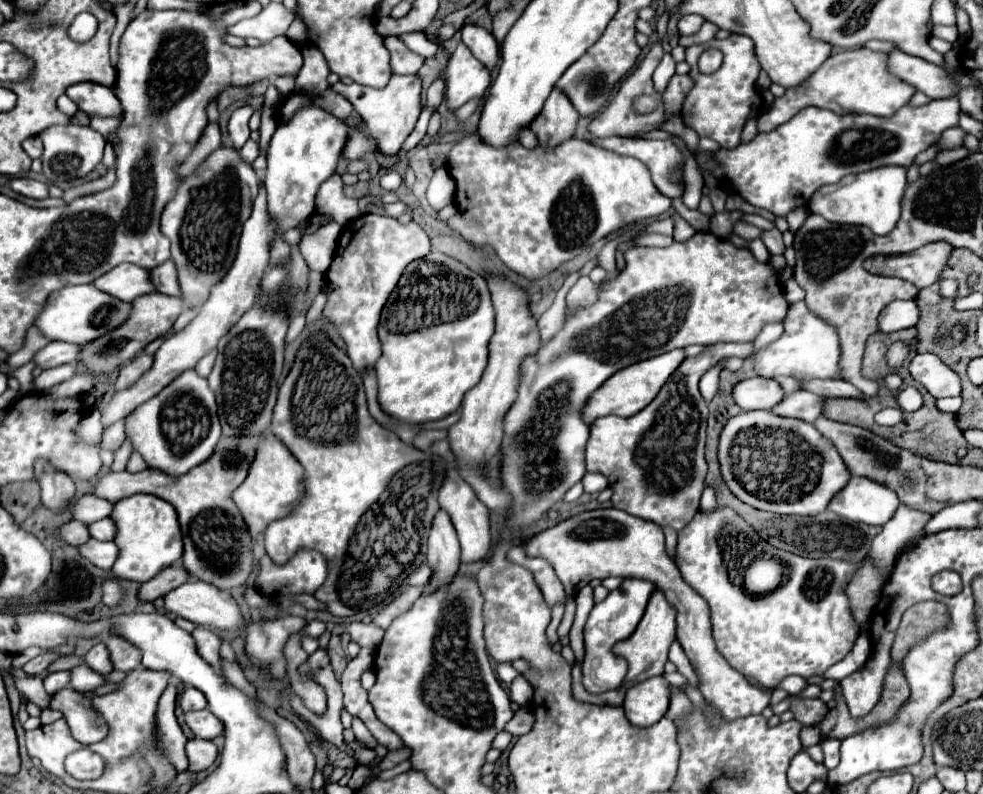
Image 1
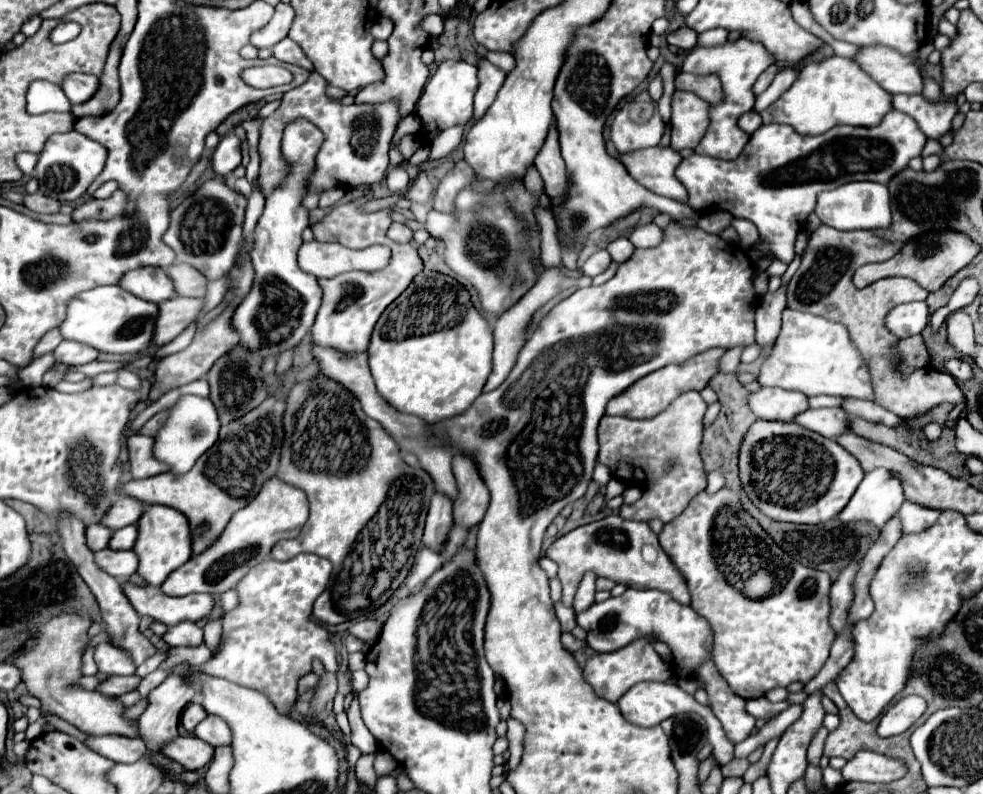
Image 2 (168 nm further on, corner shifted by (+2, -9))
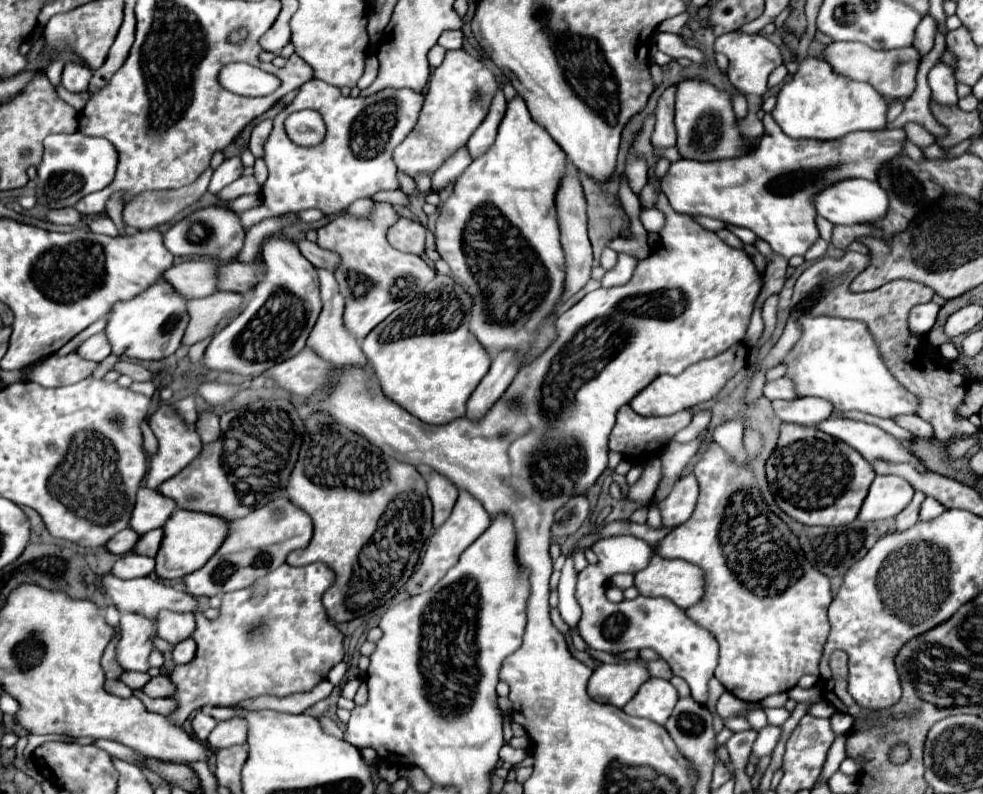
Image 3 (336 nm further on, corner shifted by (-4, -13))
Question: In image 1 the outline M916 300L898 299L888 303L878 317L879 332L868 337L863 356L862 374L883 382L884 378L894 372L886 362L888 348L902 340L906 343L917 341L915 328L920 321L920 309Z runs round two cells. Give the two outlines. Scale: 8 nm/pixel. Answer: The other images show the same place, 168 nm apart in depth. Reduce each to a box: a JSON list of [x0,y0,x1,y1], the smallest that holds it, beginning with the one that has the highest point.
[[878,299,920,333],[862,327,918,382]]

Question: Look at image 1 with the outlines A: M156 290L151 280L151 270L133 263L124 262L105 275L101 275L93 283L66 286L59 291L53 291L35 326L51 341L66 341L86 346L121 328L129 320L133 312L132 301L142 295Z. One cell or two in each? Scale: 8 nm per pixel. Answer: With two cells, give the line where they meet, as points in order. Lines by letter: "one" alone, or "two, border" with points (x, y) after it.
A: two, border (92, 284), (122, 300), (130, 302)

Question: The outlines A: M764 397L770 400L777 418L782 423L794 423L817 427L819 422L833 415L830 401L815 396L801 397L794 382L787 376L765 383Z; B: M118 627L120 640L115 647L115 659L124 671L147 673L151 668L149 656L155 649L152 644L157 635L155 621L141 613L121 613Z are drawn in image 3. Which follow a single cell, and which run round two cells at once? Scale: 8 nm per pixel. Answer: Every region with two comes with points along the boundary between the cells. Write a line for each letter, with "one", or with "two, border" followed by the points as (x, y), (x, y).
A: two, border (799, 396), (794, 399), (773, 399), (770, 402)
B: one

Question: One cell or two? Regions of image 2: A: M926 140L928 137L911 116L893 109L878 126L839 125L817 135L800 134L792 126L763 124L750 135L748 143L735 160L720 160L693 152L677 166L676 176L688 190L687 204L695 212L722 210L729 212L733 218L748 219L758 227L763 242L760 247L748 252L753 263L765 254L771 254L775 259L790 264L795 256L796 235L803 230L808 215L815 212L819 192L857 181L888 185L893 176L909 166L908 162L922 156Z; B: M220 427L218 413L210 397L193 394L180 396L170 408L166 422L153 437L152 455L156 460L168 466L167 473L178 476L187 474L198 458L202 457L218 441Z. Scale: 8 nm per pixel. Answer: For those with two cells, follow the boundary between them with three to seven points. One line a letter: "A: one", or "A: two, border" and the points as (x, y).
A: one
B: one

